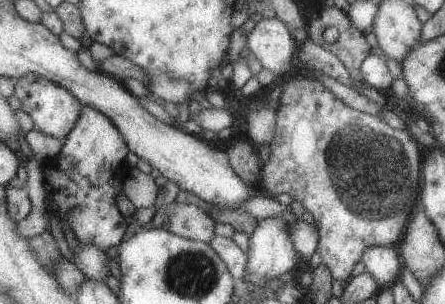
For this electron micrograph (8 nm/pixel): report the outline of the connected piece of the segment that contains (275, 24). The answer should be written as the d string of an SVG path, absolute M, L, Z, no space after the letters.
M277 18L258 21L248 35L247 48L260 61L268 77L282 76L292 67L291 61L295 59L296 53L298 53L298 46L299 44L290 34L288 27Z

